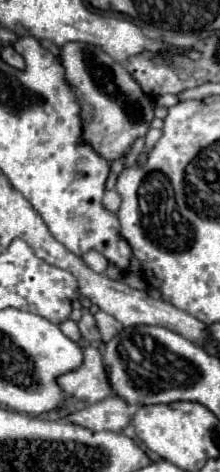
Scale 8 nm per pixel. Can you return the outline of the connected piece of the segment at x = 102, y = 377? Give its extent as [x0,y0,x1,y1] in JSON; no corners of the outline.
[58,346,114,404]

